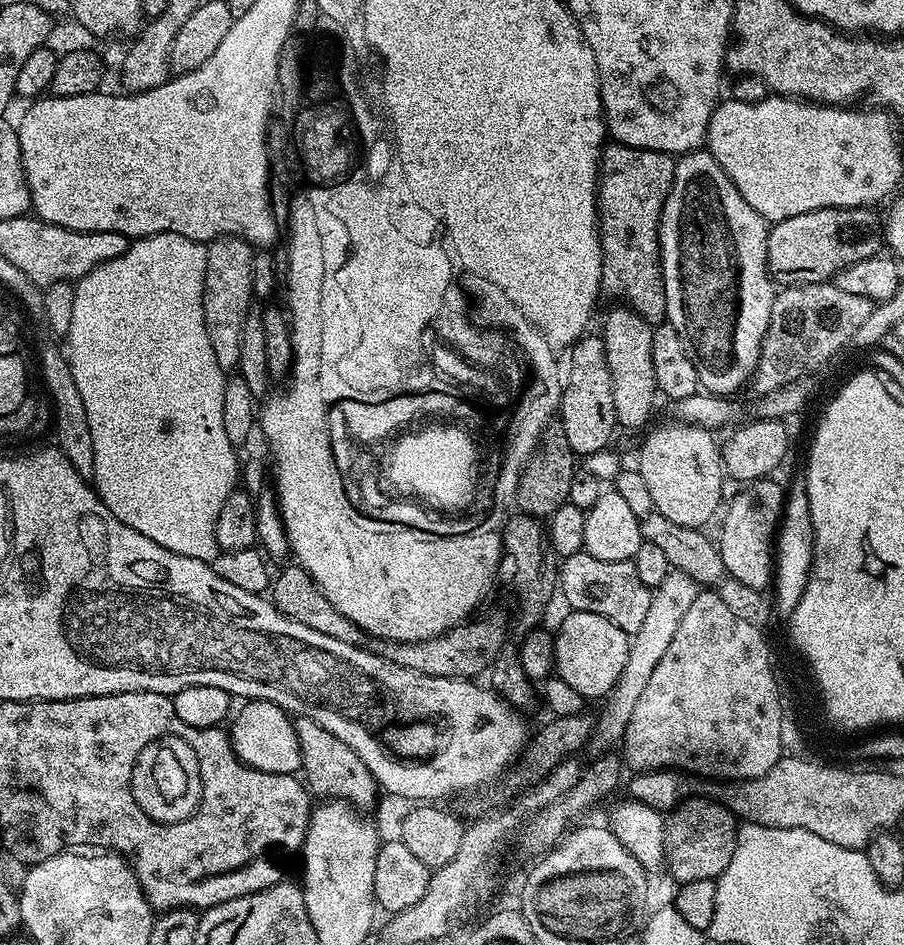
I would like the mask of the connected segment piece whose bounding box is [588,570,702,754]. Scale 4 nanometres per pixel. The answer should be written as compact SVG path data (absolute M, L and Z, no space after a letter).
M669 570L666 578L662 578L657 588L652 589L652 598L645 621L629 639L625 669L622 670L618 682L605 697L604 703L606 704L600 716L597 715L594 731L588 741L588 748L589 750L591 748L592 753L602 754L611 751L615 749L612 747L615 745L617 747L623 741L626 726L629 725L630 717L634 714L635 703L646 690L655 666L666 654L666 649L670 646L679 623L690 610L694 598L698 598L700 591L702 591L701 585L697 584L690 574L677 570Z

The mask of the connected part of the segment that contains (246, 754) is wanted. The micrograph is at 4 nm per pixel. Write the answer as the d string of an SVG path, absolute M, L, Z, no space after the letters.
M244 700L235 713L234 719L231 721L230 735L232 738L232 748L236 751L236 757L246 766L250 766L254 770L266 770L272 774L296 774L301 771L300 763L302 762L302 750L298 746L298 734L293 717L284 709L279 708L274 702L269 700Z

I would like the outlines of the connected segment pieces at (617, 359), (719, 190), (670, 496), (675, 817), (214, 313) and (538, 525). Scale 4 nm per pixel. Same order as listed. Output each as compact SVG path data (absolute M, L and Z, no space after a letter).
M621 306L604 320L602 337L605 346L605 362L609 364L614 390L616 423L621 429L640 428L652 416L658 389L654 378L654 354L652 353L652 329L643 316L634 309Z
M688 150L676 160L672 188L660 215L660 270L664 273L667 323L678 330L696 363L700 388L714 396L731 397L756 375L778 291L768 271L769 221L763 220L738 194L734 182L706 150Z
M671 423L654 429L645 438L638 471L650 490L654 511L678 526L700 530L716 511L721 511L720 499L726 481L722 448L709 429L696 424Z
M700 795L681 800L664 821L664 864L677 885L698 882L698 878L716 880L734 856L737 817L721 801Z
M221 238L207 245L206 278L202 294L202 314L206 322L206 334L210 334L210 346L218 366L232 370L239 362L243 323L249 308L254 304L252 294L252 257L253 245L239 238Z
M527 514L509 515L503 525L504 556L506 557L506 572L512 575L512 584L516 587L516 600L520 603L520 616L524 619L523 627L531 630L537 627L535 616L552 600L552 592L558 588L558 568L548 561L550 545L546 539L546 528L537 517Z

